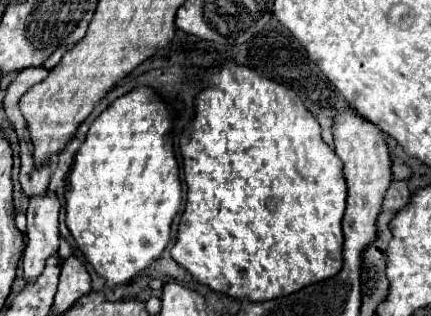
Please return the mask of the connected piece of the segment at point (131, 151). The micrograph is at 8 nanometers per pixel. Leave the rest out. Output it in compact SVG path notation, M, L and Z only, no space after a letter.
M139 87L119 97L89 127L85 143L79 147L65 187L65 221L77 251L107 281L107 287L129 283L151 267L169 245L171 223L181 205L179 165L171 143L173 113L147 87Z

